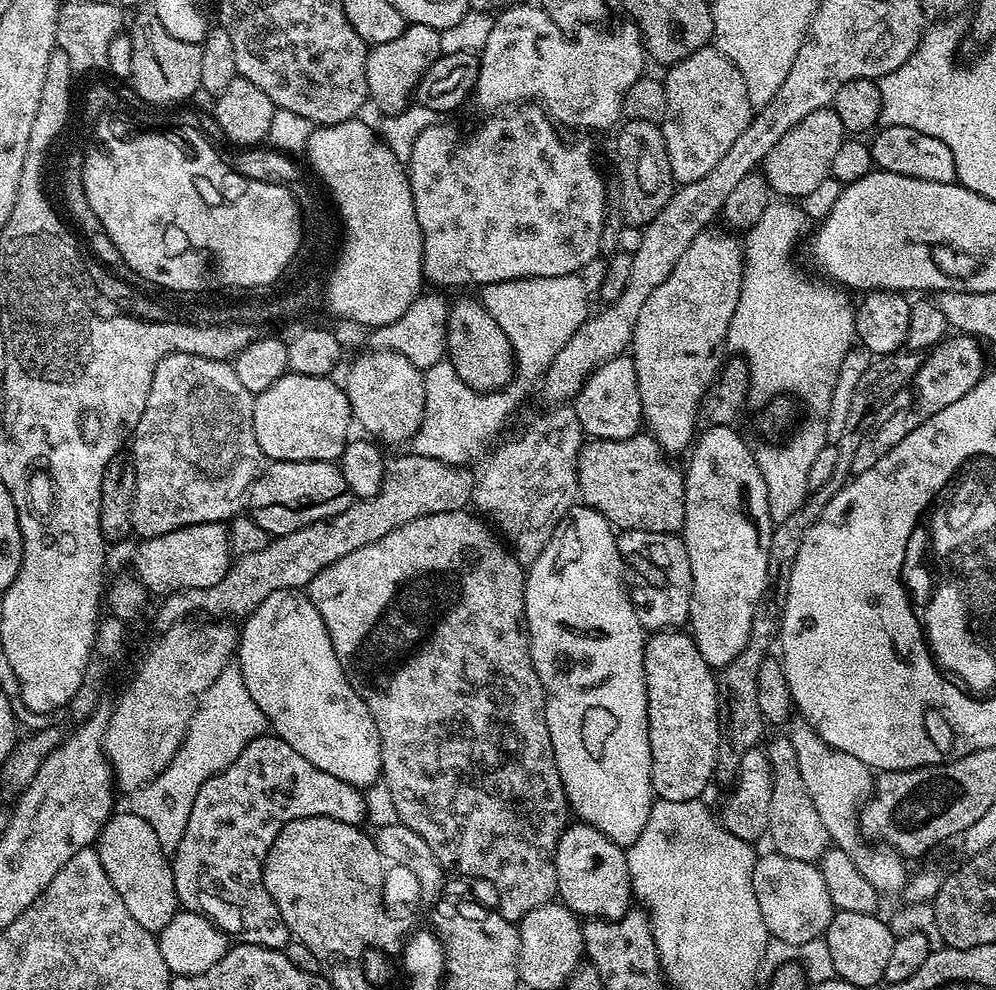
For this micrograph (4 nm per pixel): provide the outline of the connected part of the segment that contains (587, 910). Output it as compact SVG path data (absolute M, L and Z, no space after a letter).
M569 823L556 847L556 890L564 905L581 918L622 918L634 904L627 851L594 826Z

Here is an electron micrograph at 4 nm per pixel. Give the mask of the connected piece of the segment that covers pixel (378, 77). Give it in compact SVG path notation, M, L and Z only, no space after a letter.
M408 24L402 34L398 34L398 38L369 47L366 58L366 86L371 103L376 103L381 108L381 113L400 112L413 103L422 74L426 74L426 70L430 70L432 63L442 54L440 33L441 29L438 28Z

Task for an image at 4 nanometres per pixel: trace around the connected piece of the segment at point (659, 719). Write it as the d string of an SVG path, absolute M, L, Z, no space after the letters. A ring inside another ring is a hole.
M669 630L654 632L644 642L644 677L648 687L648 737L650 738L650 754L652 755L652 791L659 799L670 802L686 802L701 799L705 794L704 787L714 780L716 757L722 743L722 721L720 719L720 698L718 695L718 680L714 669L698 654L698 646L692 641L691 635L684 630Z

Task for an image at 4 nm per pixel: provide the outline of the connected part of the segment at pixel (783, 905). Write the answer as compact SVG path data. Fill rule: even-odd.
M769 851L769 856L761 855L756 864L750 869L750 896L756 899L756 908L764 919L764 924L773 933L775 939L793 946L799 946L819 940L828 931L834 915L830 890L826 890L826 882L822 878L819 867L816 864L798 862L798 858L786 858L780 852Z

